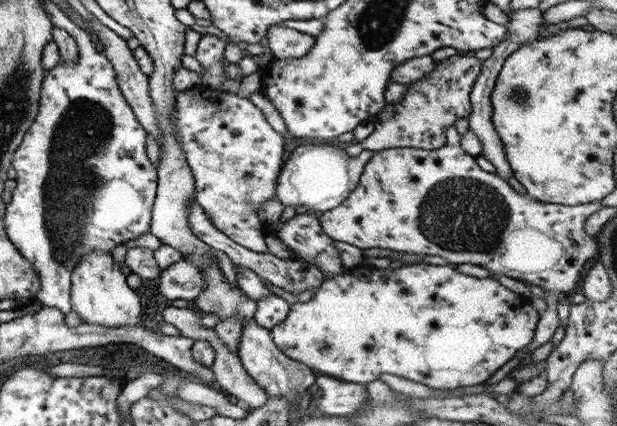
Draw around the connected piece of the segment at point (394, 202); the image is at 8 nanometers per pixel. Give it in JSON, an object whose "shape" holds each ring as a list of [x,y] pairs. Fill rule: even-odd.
{"shape":[[[445,127],[444,135],[444,145],[437,149],[424,150],[409,147],[395,147],[373,152],[359,173],[357,185],[351,189],[349,195],[337,207],[333,207],[329,211],[324,211],[321,216],[317,217],[321,229],[332,241],[349,243],[349,245],[353,245],[357,249],[379,248],[405,254],[413,253],[413,255],[435,255],[435,257],[443,257],[443,259],[446,259],[448,265],[471,263],[471,265],[479,265],[479,267],[483,267],[483,269],[487,269],[487,271],[496,275],[504,275],[525,285],[531,284],[541,287],[544,291],[555,291],[555,293],[559,294],[567,293],[567,291],[571,291],[571,289],[577,287],[582,279],[581,271],[583,271],[585,263],[591,257],[598,254],[598,243],[595,241],[595,236],[590,236],[585,232],[583,223],[585,223],[585,219],[591,213],[595,213],[601,207],[600,201],[583,202],[583,204],[572,206],[538,202],[526,194],[520,194],[513,190],[497,174],[485,172],[479,168],[477,163],[475,163],[475,157],[465,153],[460,148],[460,137],[456,133],[455,127]]]}

